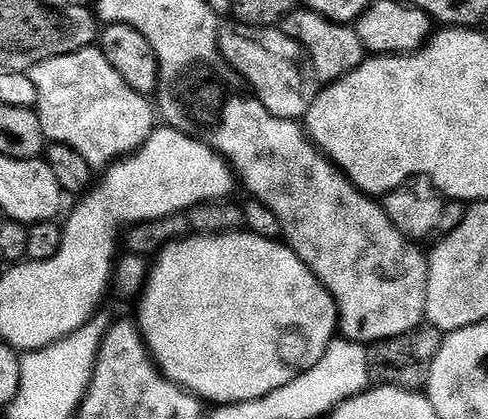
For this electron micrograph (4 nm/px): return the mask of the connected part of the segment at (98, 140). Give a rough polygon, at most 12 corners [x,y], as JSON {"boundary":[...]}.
{"boundary":[[100,48],[28,70],[46,138],[104,171],[147,143],[154,102]]}

